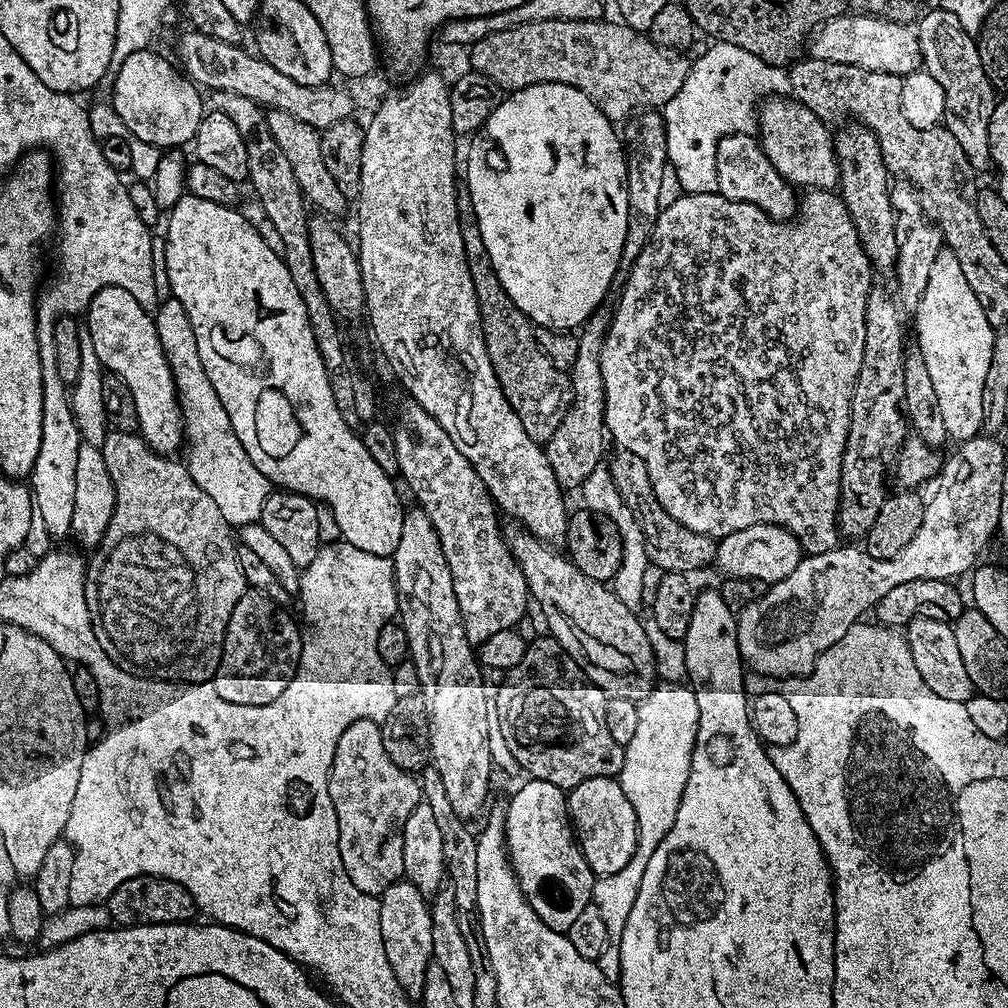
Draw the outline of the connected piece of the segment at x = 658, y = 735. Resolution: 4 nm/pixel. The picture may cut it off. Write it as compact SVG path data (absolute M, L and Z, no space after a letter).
M651 619L644 624L644 629L650 642L650 650L654 654L657 677L661 681L669 680L672 684L657 683L639 703L638 726L634 730L634 738L630 738L630 742L623 745L624 765L618 779L622 790L626 790L626 798L630 798L630 806L634 806L638 822L638 842L634 858L626 867L618 870L616 876L597 878L592 891L591 904L598 906L598 914L602 914L602 923L606 926L608 935L608 948L601 954L598 963L602 974L606 974L606 978L613 982L619 981L620 978L622 930L626 930L626 918L630 918L630 910L634 910L634 898L638 898L642 874L646 874L650 854L658 850L658 844L674 826L674 818L678 814L686 790L686 780L690 778L692 751L696 745L700 713L691 687L683 683L676 684L688 675L683 643L670 638L661 630L658 622Z

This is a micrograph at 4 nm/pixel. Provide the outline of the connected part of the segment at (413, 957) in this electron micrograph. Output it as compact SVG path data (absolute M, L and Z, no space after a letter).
M401 878L389 886L381 896L380 929L382 942L386 950L386 958L390 962L390 970L394 978L398 978L398 986L416 1002L421 999L422 990L426 986L426 970L434 963L432 955L432 910L429 901L406 878Z

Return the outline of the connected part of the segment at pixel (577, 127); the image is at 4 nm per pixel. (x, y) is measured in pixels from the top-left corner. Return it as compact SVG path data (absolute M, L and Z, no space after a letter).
M546 82L545 84L531 84L517 92L507 93L501 99L500 105L495 108L490 114L490 118L486 118L486 122L480 128L479 132L471 137L472 145L468 148L468 184L466 190L472 199L472 209L476 215L476 225L482 234L482 242L486 246L486 254L490 258L490 262L494 266L494 274L498 274L498 282L502 282L502 290L506 290L506 294L514 302L514 306L518 306L518 310L522 310L522 314L526 314L529 321L533 325L540 328L554 328L557 330L576 330L583 325L584 321L601 307L600 304L604 300L604 295L608 292L608 287L612 284L612 279L615 278L616 272L621 271L620 259L622 258L622 246L626 242L626 218L628 217L628 195L626 194L626 166L624 165L624 150L622 147L621 137L614 129L613 121L606 118L606 114L602 114L602 110L598 110L598 106L594 106L594 102L590 102L590 98L586 98L586 94L582 94L582 90L578 90L574 86L566 86L558 82Z

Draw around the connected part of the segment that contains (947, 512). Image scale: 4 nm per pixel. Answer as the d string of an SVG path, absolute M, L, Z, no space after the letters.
M981 434L963 441L960 448L949 460L945 459L939 473L940 489L924 505L922 526L918 534L898 555L890 560L874 558L863 547L843 548L837 546L822 554L808 554L794 566L786 578L771 585L764 595L753 604L739 609L736 618L738 630L738 650L740 659L751 671L759 676L777 678L804 678L816 666L816 660L830 646L834 646L858 621L873 611L876 603L894 586L915 580L951 580L956 576L967 577L981 563L984 551L992 536L997 535L1000 527L1000 507L1002 506L1002 482L1004 472L1004 448L988 434Z

